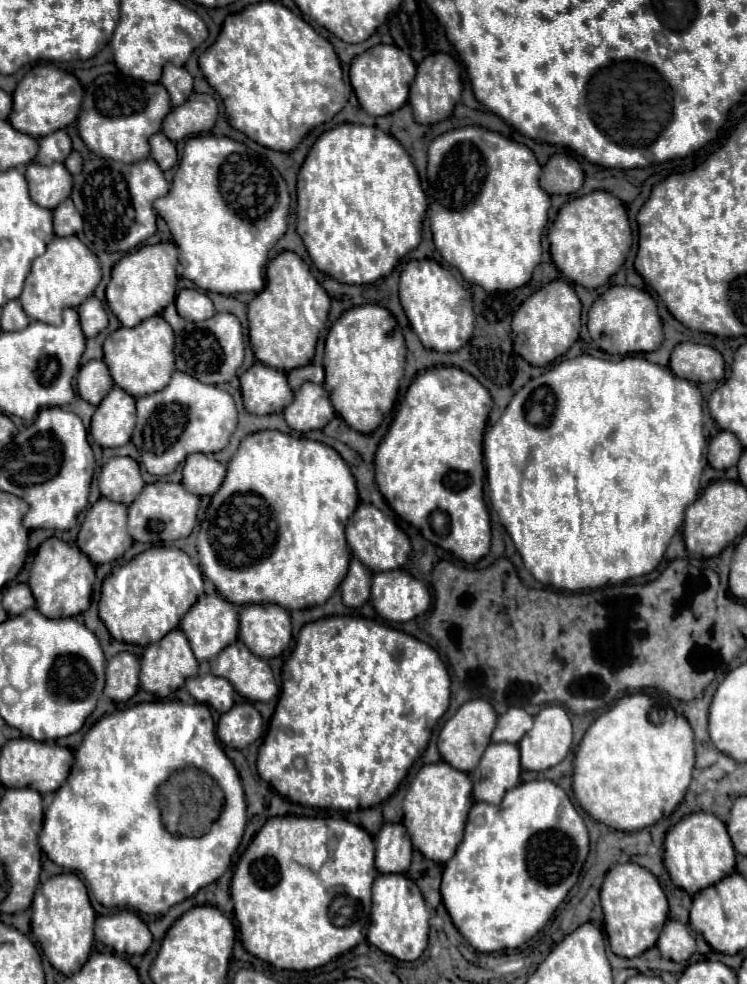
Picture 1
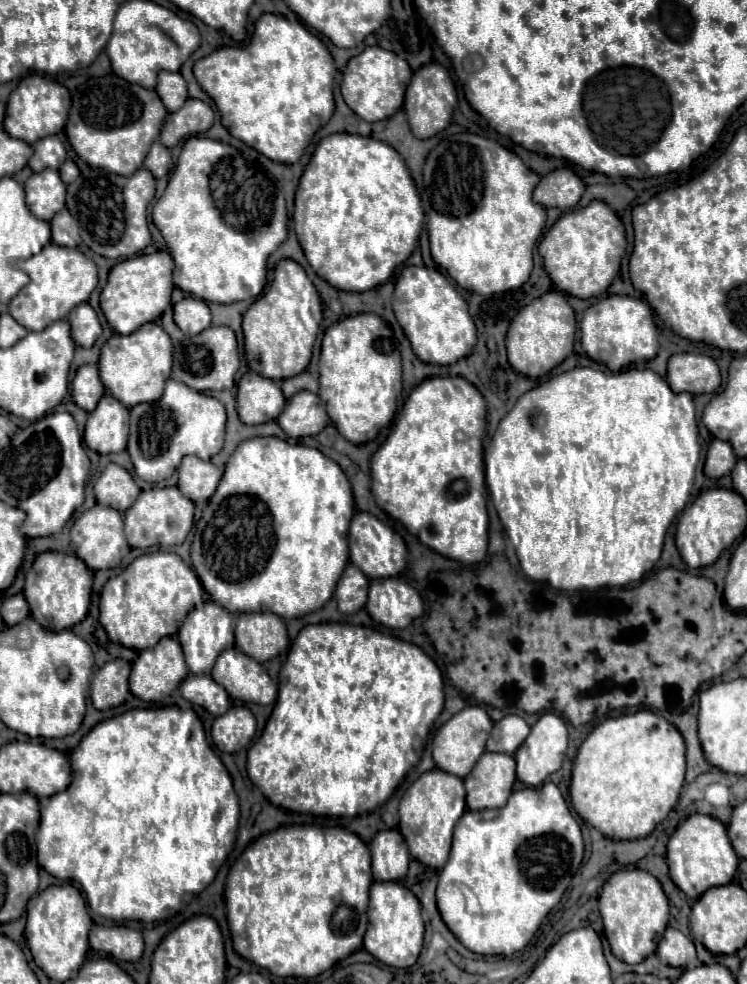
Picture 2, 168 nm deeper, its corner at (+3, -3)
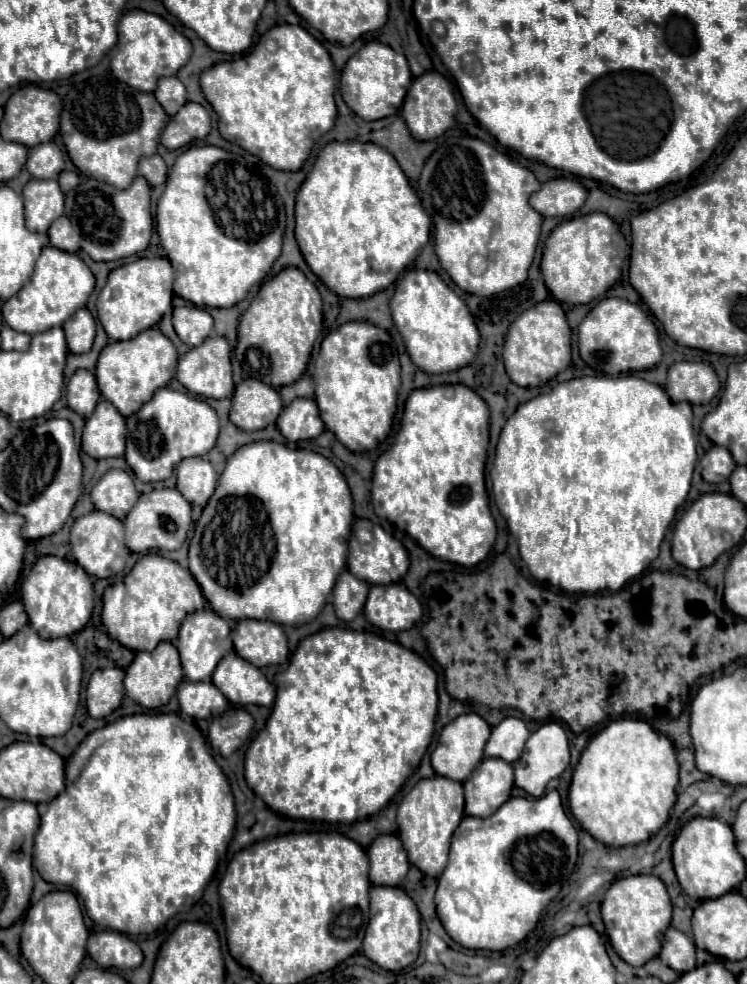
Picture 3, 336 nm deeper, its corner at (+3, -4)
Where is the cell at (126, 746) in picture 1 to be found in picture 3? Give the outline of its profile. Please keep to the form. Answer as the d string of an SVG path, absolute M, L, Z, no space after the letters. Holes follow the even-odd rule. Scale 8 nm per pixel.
M178 714L122 716L116 722L90 732L66 762L66 790L52 802L38 804L37 809L40 815L40 830L36 834L36 846L34 846L34 868L40 872L40 876L46 882L58 886L70 886L72 890L76 890L84 900L86 914L96 924L106 926L110 930L118 930L122 934L148 934L166 924L178 912L188 912L192 904L202 898L202 892L210 882L220 856L224 854L224 844L228 846L228 840L232 840L236 828L234 796L222 768L208 752L202 732L194 724L184 722Z

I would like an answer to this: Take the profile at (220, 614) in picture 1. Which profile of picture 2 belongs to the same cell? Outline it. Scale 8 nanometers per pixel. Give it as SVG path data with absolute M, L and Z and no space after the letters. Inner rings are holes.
M206 601L202 605L198 605L196 609L192 609L186 617L186 621L182 623L180 631L178 631L178 641L182 645L184 657L186 657L186 665L194 675L202 675L202 673L210 673L214 667L214 661L218 657L220 651L228 649L234 645L234 623L232 623L232 613L228 613L226 609L222 609L222 605L214 603L214 601Z

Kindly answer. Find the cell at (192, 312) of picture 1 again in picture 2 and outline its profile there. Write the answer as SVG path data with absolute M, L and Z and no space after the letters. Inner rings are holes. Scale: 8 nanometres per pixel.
M186 297L174 305L174 321L184 335L194 335L210 327L210 309L202 299Z

